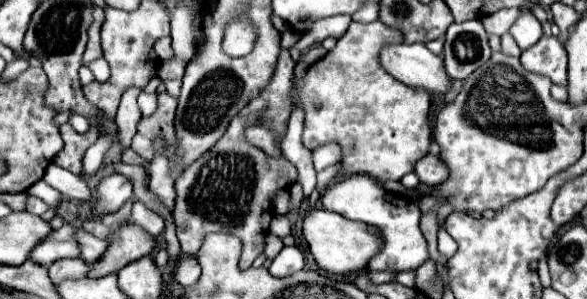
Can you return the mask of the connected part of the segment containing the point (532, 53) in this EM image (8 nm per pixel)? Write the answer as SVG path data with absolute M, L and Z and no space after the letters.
M542 36L534 46L522 52L520 62L526 70L548 76L554 84L568 84L568 56L556 36Z

